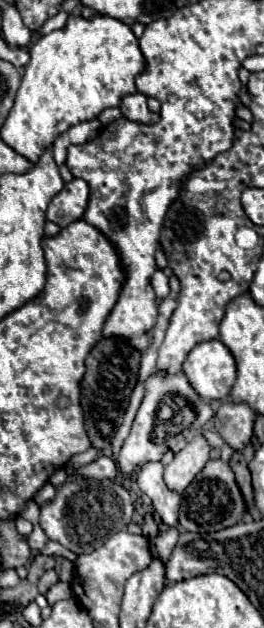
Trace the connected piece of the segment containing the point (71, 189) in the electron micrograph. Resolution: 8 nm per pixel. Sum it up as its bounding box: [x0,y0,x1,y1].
[47,179,89,229]

